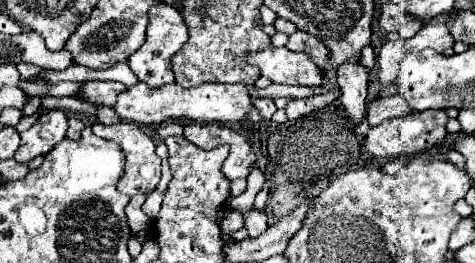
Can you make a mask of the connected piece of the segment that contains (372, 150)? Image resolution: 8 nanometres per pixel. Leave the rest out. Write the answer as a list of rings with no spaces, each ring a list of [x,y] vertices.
[[[423,110],[423,112],[415,112],[409,116],[401,116],[401,118],[391,118],[385,120],[379,126],[373,126],[367,136],[365,136],[365,150],[373,156],[381,156],[381,158],[395,158],[395,156],[405,156],[405,154],[417,154],[421,150],[425,150],[429,144],[441,142],[445,138],[445,122],[447,122],[447,114],[443,110]]]

